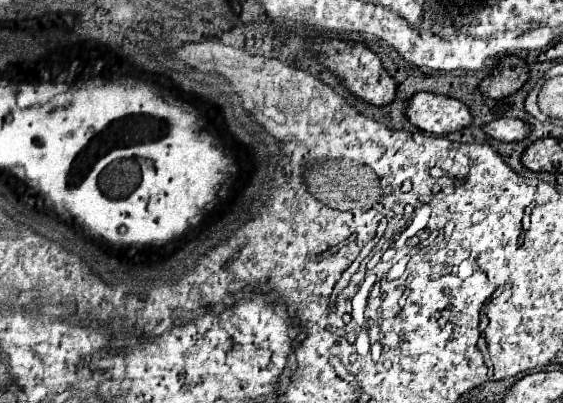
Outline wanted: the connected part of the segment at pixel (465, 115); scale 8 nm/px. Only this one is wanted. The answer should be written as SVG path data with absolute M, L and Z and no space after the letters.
M416 93L408 105L408 119L418 129L448 135L472 125L474 117L468 105L458 99L434 93Z

